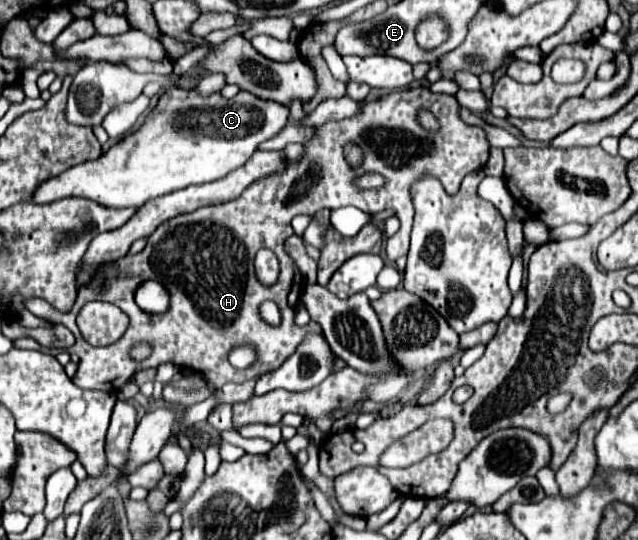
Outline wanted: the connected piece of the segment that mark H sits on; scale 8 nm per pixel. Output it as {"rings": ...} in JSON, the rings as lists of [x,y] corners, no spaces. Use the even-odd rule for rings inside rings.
{"rings":[[[427,88],[395,90],[395,92],[391,92],[391,94],[387,94],[379,100],[371,100],[371,102],[363,104],[363,108],[359,110],[359,116],[351,116],[347,120],[337,120],[337,122],[333,120],[333,122],[327,122],[323,126],[317,126],[315,136],[305,144],[305,154],[299,160],[299,164],[287,162],[287,168],[283,172],[277,172],[275,176],[267,176],[267,178],[251,184],[251,188],[247,188],[247,192],[243,192],[243,196],[239,196],[237,200],[229,200],[229,202],[223,202],[223,204],[217,204],[217,206],[205,206],[205,208],[199,208],[191,214],[181,214],[181,216],[175,216],[175,218],[163,222],[149,236],[147,246],[143,248],[143,252],[139,252],[137,256],[125,256],[123,260],[119,260],[115,264],[101,266],[95,280],[91,284],[79,288],[79,296],[77,296],[77,302],[71,308],[71,312],[61,313],[42,298],[26,300],[25,308],[33,312],[35,316],[43,316],[47,320],[53,320],[57,324],[67,326],[75,334],[77,342],[71,348],[71,352],[75,352],[79,356],[79,370],[77,370],[73,382],[83,390],[103,390],[103,392],[117,394],[117,390],[121,390],[123,384],[129,382],[129,378],[133,376],[135,370],[149,368],[149,366],[159,366],[163,362],[173,362],[177,366],[185,366],[193,372],[199,372],[209,382],[209,388],[213,388],[213,390],[219,390],[227,382],[245,382],[245,380],[255,378],[257,374],[277,370],[291,356],[291,352],[295,352],[295,348],[303,342],[305,334],[321,332],[321,328],[315,326],[315,324],[299,328],[293,322],[295,308],[297,308],[297,302],[299,302],[299,294],[305,286],[305,278],[301,276],[299,268],[295,266],[291,256],[283,250],[285,238],[289,238],[293,234],[293,228],[291,228],[293,216],[297,216],[297,214],[313,216],[317,210],[323,210],[323,208],[335,210],[335,208],[341,208],[341,206],[355,206],[355,208],[365,210],[365,212],[395,208],[397,218],[400,221],[400,229],[386,240],[387,262],[393,264],[397,258],[407,256],[407,252],[409,252],[409,232],[411,232],[411,224],[413,224],[411,184],[415,184],[417,178],[427,174],[427,176],[437,178],[443,184],[443,188],[447,188],[449,194],[455,194],[459,190],[461,180],[465,178],[465,174],[483,168],[489,160],[489,142],[485,138],[485,132],[481,128],[471,128],[471,126],[465,126],[463,122],[459,122],[457,108],[459,108],[459,104],[453,96],[433,94]],[[417,108],[427,108],[439,118],[441,130],[437,134],[429,134],[427,130],[417,126],[417,118],[415,118]],[[349,142],[357,144],[363,150],[363,164],[357,166],[357,168],[351,168],[347,158],[345,158],[345,144],[349,144]],[[367,170],[377,170],[379,174],[383,174],[387,178],[385,190],[357,190],[353,186],[353,180],[357,176],[365,174]],[[261,248],[273,250],[279,258],[279,264],[281,264],[279,280],[273,286],[263,286],[255,278],[253,258],[255,258],[257,250],[261,250]],[[153,278],[157,282],[161,282],[171,294],[169,312],[157,314],[157,316],[143,312],[135,304],[137,286],[143,284],[145,280],[153,280]],[[91,300],[113,302],[117,308],[121,308],[129,316],[129,328],[125,330],[125,334],[113,346],[93,348],[79,334],[79,328],[75,324],[75,316],[83,308],[83,304],[87,304]],[[265,300],[273,300],[273,302],[279,304],[281,314],[283,314],[283,322],[281,322],[279,328],[271,328],[259,318],[257,310],[259,310],[259,304],[265,302]],[[137,342],[151,342],[153,344],[151,356],[147,356],[143,362],[133,360],[131,354],[129,354],[131,346],[137,344]],[[239,344],[251,344],[255,348],[257,362],[251,368],[237,370],[229,364],[227,354],[231,352],[231,348],[235,348]]]}

